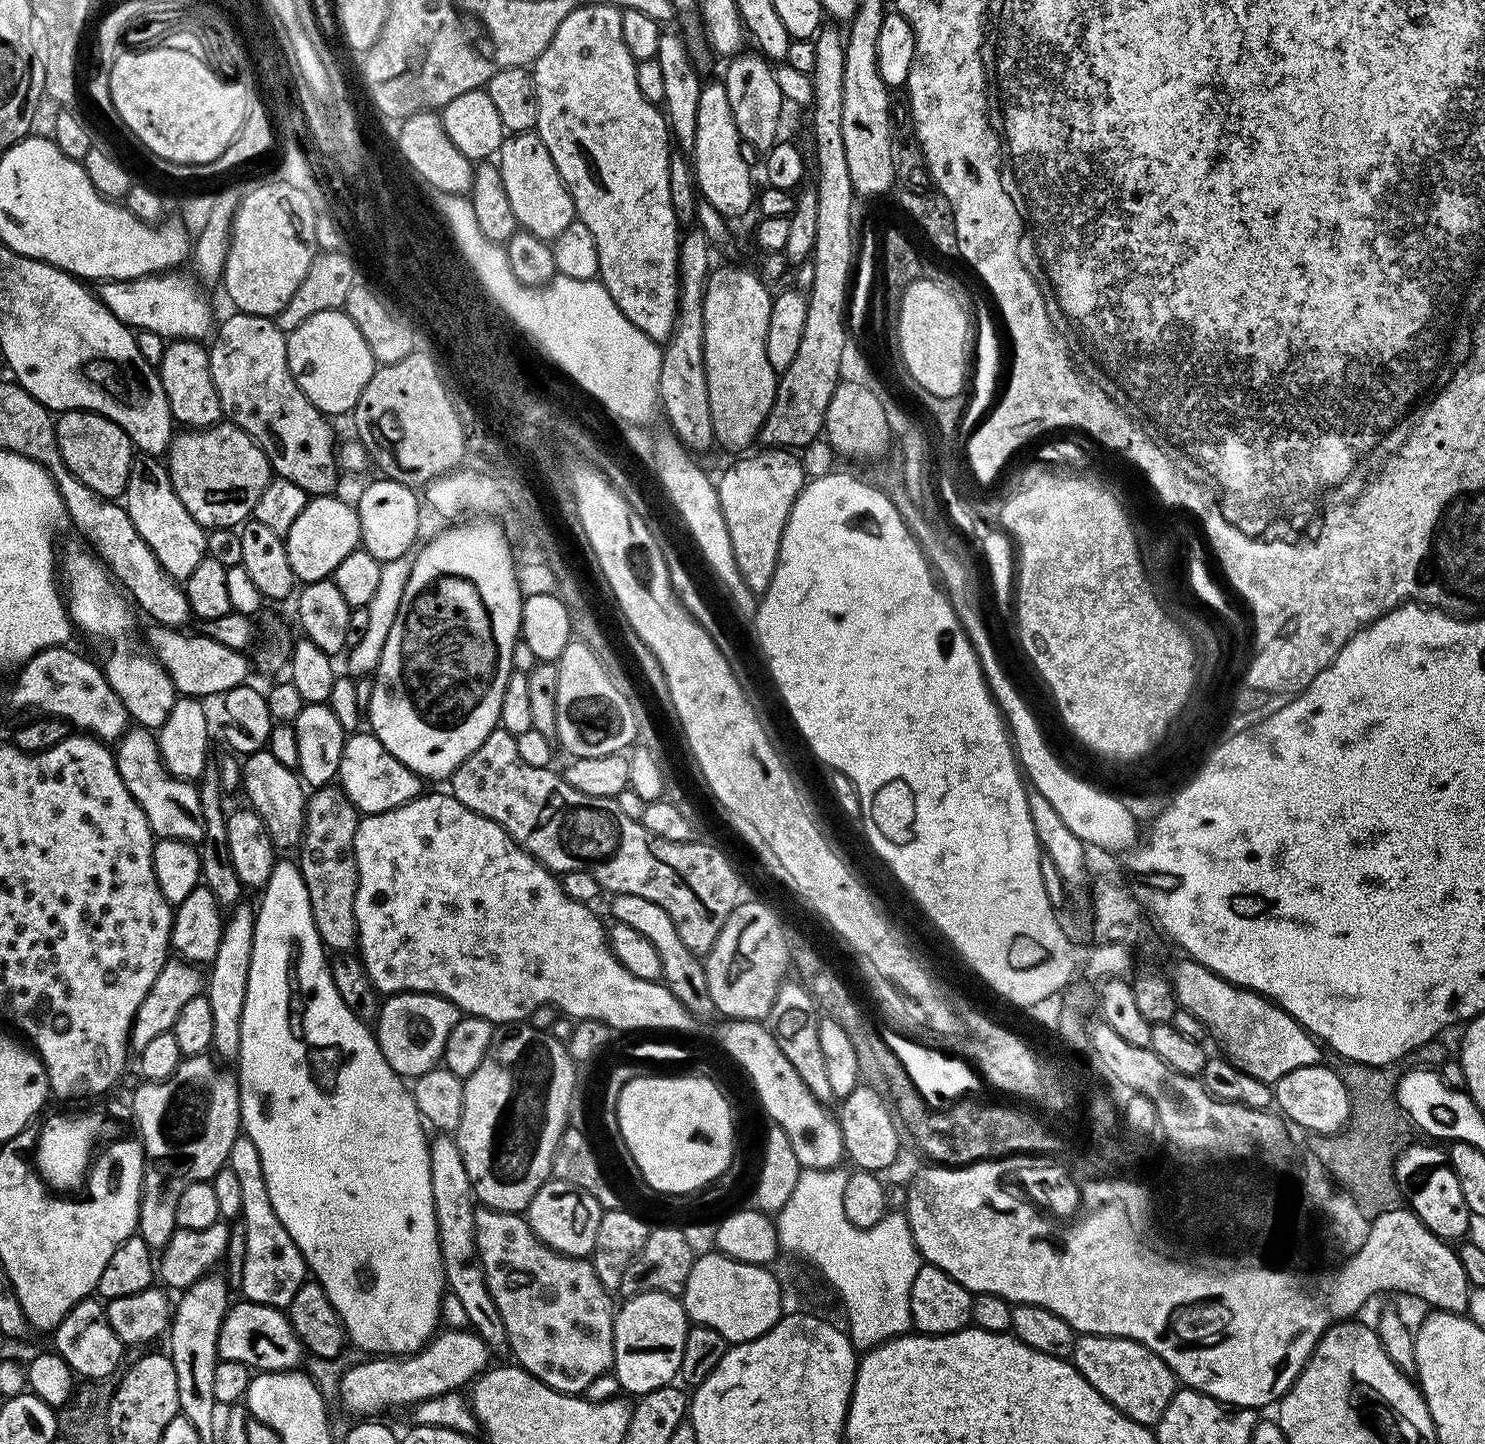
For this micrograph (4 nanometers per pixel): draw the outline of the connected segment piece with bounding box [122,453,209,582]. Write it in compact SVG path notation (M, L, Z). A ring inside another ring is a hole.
M148 454L135 455L122 503L128 509L138 534L142 534L146 546L154 550L154 558L162 562L162 570L166 570L166 574L175 580L188 580L190 574L194 574L198 562L208 555L209 533L198 522L194 522L194 518L190 518L190 510L182 506L182 498L178 498L170 482L167 465Z

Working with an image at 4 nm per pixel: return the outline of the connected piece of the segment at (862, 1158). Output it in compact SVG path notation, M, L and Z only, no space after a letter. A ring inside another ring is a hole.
M861 1082L854 1090L850 1090L850 1094L843 1097L839 1104L838 1119L844 1139L845 1157L849 1161L852 1159L856 1163L853 1165L859 1171L884 1174L884 1171L900 1156L900 1136L902 1137L885 1093Z

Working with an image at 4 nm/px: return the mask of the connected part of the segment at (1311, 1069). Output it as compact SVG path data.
M1326 1064L1298 1067L1276 1080L1273 1099L1277 1109L1296 1125L1315 1135L1337 1135L1343 1131L1351 1116L1351 1104L1345 1084L1333 1067Z

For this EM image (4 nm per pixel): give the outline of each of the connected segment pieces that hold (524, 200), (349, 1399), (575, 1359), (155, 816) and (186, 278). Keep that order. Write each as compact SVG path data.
M535 131L509 135L500 144L498 167L502 174L502 186L506 186L506 198L510 198L510 210L514 210L517 225L523 231L552 242L576 220L574 202L550 158L550 150Z
M440 1330L418 1352L391 1358L364 1358L361 1364L346 1369L344 1377L340 1380L340 1400L344 1403L345 1410L353 1412L356 1418L372 1418L380 1414L376 1412L384 1412L387 1408L400 1408L403 1404L415 1406L435 1396L463 1389L465 1385L475 1380L481 1372L489 1367L490 1361L488 1359L490 1359L490 1353L486 1342L482 1342L482 1338L475 1332L471 1330Z
M483 1206L476 1209L476 1245L490 1298L502 1314L511 1355L516 1355L515 1363L554 1390L583 1394L594 1378L612 1368L614 1358L613 1293L598 1282L591 1259L564 1256L546 1246L519 1212L499 1212Z
M129 727L114 748L116 769L126 782L126 790L134 794L138 806L146 814L153 837L161 840L200 842L204 838L204 819L200 789L193 781L180 780L166 770L156 745L155 735L147 728Z
M169 270L154 276L139 276L133 280L105 280L99 285L98 297L101 303L109 308L109 312L131 330L150 331L163 336L168 342L173 340L203 341L211 337L214 332L212 304L208 301L207 294L209 293L205 291L197 277L191 271L184 271Z

